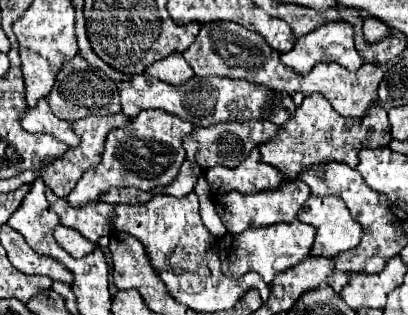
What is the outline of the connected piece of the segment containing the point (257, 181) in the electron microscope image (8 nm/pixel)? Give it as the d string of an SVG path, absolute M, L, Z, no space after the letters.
M254 148L252 154L238 168L216 166L206 170L204 176L208 178L214 194L224 194L230 190L238 190L242 194L256 194L262 190L276 188L284 180L280 172L276 172L276 168L260 160L258 148Z

